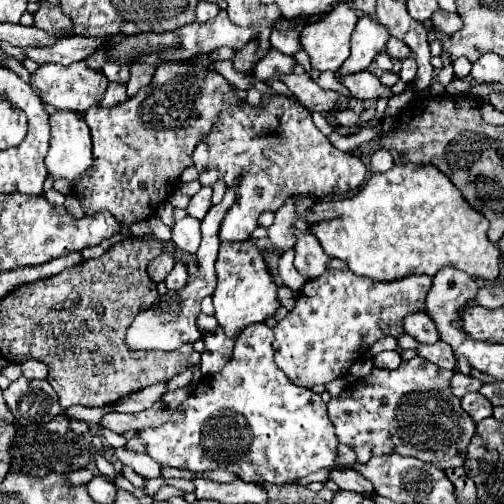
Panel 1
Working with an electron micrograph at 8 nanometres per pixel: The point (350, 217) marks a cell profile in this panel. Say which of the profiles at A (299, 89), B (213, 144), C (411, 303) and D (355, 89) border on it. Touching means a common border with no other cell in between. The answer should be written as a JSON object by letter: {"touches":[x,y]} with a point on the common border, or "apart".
{"A":"apart","B":{"touches":[359,188]},"C":{"touches":[387,281]},"D":"apart"}

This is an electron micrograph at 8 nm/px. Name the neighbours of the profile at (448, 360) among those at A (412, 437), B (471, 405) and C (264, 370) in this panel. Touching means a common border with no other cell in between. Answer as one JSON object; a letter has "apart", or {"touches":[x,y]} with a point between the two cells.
{"A":{"touches":[435,363]},"B":"apart","C":"apart"}

